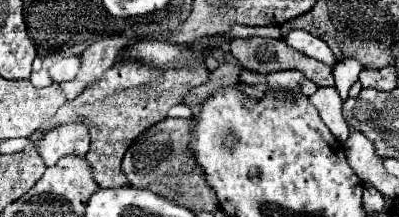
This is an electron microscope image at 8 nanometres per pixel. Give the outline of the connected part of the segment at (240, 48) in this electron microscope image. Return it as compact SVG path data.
M251 37L251 39L233 39L231 43L231 55L249 71L257 73L273 73L273 71L285 71L285 69L297 69L301 71L307 79L311 79L317 87L333 87L335 79L331 73L331 67L323 65L321 61L307 57L305 53L289 47L283 39L265 39L265 37Z

